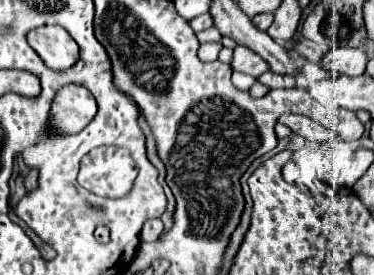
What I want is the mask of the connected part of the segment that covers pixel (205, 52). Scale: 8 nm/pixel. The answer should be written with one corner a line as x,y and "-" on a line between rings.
203,43
199,47
199,59
201,61
215,61
219,51
221,51
221,47
223,47
221,43

